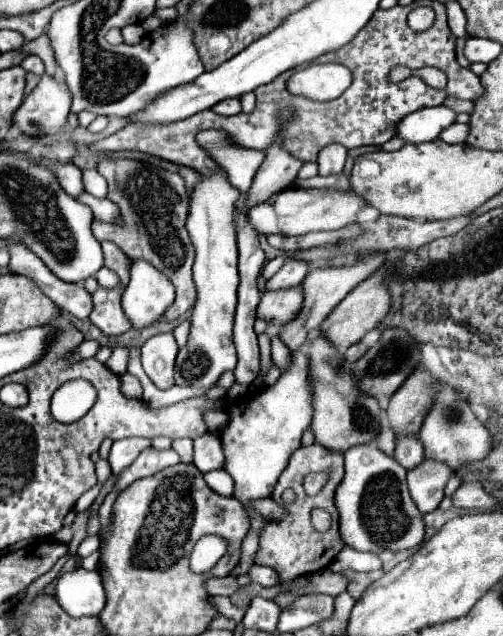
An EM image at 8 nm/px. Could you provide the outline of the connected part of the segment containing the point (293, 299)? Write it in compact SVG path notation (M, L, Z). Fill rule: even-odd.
M302 286L286 288L286 290L274 290L262 294L260 306L258 306L258 316L264 318L266 322L274 322L276 326L284 326L286 322L292 322L304 302L304 292Z

